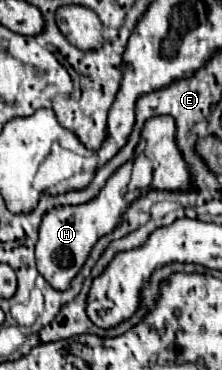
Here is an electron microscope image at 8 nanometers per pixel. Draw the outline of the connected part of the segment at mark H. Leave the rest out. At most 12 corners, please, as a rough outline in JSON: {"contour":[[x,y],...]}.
{"contour":[[132,162],[94,200],[42,218],[38,272],[68,290],[134,200]]}

